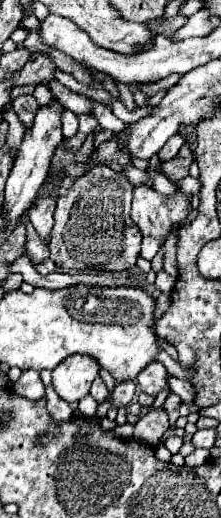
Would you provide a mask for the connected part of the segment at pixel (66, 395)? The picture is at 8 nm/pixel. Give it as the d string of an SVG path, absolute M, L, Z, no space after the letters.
M73 355L61 361L57 369L51 371L53 387L61 399L67 403L77 403L89 393L93 379L99 375L99 365L89 355Z

